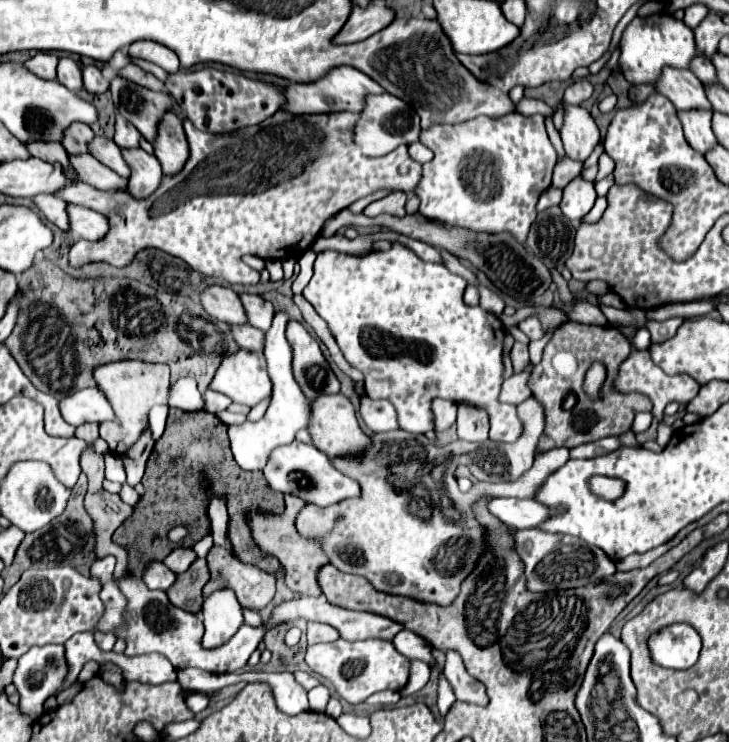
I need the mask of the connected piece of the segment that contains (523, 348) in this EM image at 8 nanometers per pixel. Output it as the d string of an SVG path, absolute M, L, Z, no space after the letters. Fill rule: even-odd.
M515 343L513 349L511 349L511 359L513 359L515 373L525 371L525 369L531 365L531 361L529 361L529 345L525 345L525 343Z

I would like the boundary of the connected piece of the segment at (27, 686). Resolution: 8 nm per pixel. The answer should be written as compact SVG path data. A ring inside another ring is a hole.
M43 645L43 647L33 647L29 653L21 655L19 665L13 675L13 685L17 687L21 701L19 701L19 711L33 721L37 721L45 711L43 705L49 697L55 697L55 693L63 687L65 679L69 673L69 665L65 659L65 647L63 645Z

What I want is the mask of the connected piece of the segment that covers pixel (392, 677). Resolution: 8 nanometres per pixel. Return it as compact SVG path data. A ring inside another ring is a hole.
M337 639L333 643L309 645L305 655L307 665L317 675L329 679L339 693L349 703L363 703L369 695L377 691L401 691L409 679L409 659L403 657L391 641L365 639L365 641L345 641Z

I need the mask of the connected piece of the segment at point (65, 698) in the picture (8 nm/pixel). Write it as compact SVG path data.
M75 681L73 685L69 685L67 689L63 689L63 691L57 695L57 703L59 703L59 705L67 705L67 703L71 703L71 701L75 699L75 695L81 691L81 687L83 687L83 685L81 685L79 681Z

